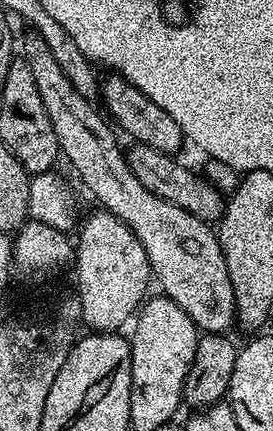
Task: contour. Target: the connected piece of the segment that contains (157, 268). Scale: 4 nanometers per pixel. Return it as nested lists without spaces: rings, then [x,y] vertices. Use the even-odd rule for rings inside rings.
[[[37,33],[27,37],[24,58],[32,69],[32,77],[36,77],[36,89],[40,89],[40,101],[44,101],[44,109],[48,109],[48,121],[52,121],[52,129],[56,129],[61,158],[74,166],[83,185],[98,198],[97,206],[124,221],[140,245],[144,245],[153,278],[162,282],[161,294],[176,301],[176,305],[192,317],[199,332],[229,332],[229,327],[233,328],[236,323],[234,294],[215,228],[174,203],[148,193],[148,189],[136,181],[136,173],[132,173],[128,165],[123,144],[118,144],[115,128],[95,104],[76,93],[72,82],[49,52],[48,45]]]

